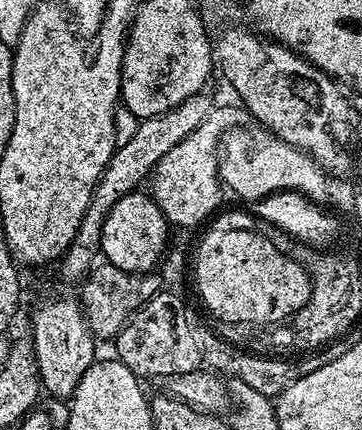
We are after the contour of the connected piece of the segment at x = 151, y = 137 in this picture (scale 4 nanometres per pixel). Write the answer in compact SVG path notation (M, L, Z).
M204 92L195 94L170 112L162 112L153 118L143 119L137 125L134 136L130 136L130 141L117 146L110 156L110 164L106 164L106 168L94 188L90 204L86 208L86 216L82 216L82 224L78 224L78 232L74 236L74 240L68 245L66 253L59 259L58 267L60 266L62 277L79 283L92 269L100 254L102 224L106 224L108 210L114 208L114 204L118 204L118 200L122 200L122 196L137 193L143 187L140 185L143 182L145 185L146 179L155 170L158 160L162 160L162 156L166 156L166 152L172 151L177 144L182 144L182 140L186 140L186 136L193 134L198 128L198 124L202 124L202 120L206 120L206 116L210 116L214 102L211 102L206 95L207 93Z

